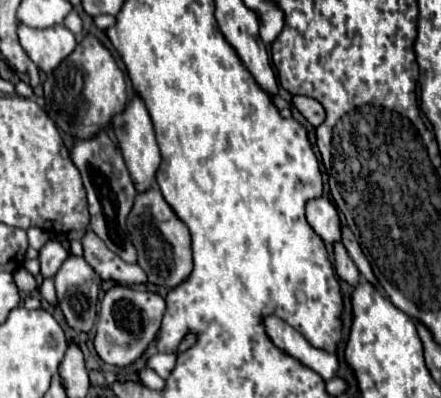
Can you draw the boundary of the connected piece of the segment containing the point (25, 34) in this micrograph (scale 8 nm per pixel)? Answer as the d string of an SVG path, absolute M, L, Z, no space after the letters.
M19 22L17 36L27 56L47 74L55 70L57 64L77 46L75 36L63 24L51 28L31 28Z

